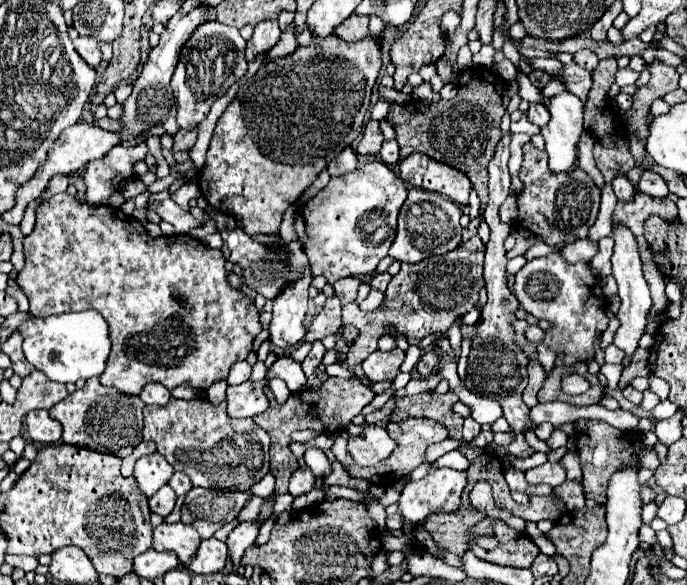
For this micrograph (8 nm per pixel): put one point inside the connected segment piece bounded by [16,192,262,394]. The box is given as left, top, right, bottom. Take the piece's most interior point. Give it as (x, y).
(173, 319)

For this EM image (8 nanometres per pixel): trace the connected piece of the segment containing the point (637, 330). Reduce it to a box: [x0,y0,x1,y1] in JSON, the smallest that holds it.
[612,226,652,366]

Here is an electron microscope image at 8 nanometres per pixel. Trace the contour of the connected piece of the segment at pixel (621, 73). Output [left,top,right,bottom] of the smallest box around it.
[616,66,640,86]

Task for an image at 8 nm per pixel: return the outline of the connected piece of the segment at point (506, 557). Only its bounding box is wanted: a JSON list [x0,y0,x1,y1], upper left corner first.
[478,522,540,568]

